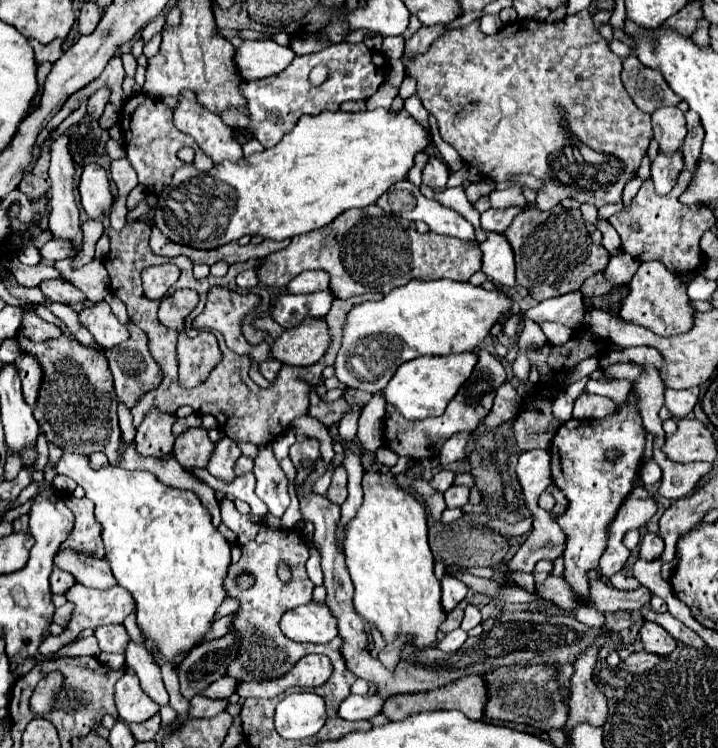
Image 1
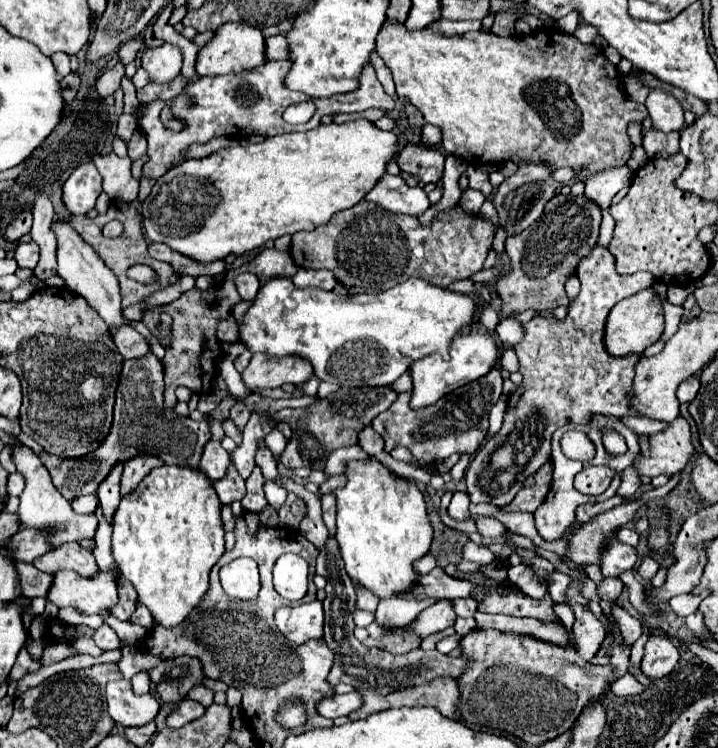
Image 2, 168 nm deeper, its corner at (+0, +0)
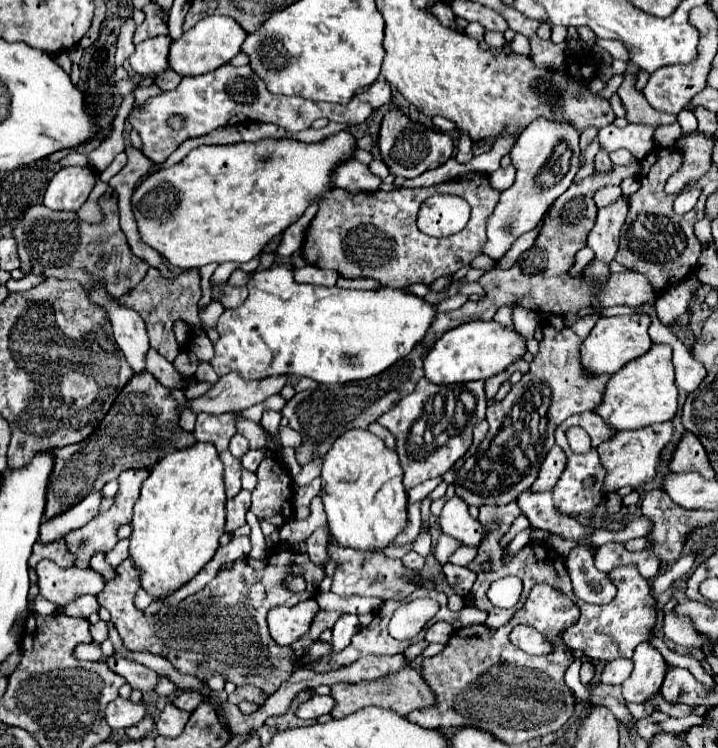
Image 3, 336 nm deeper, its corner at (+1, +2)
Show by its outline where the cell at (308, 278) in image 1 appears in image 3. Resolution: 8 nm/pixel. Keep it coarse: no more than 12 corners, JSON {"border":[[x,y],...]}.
{"border":[[317,266],[293,270],[295,282],[335,286],[339,274]]}

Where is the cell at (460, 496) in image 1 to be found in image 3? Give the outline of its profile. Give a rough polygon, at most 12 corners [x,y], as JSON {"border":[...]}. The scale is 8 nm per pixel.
{"border":[[457,496],[443,506],[445,534],[477,546],[485,528]]}

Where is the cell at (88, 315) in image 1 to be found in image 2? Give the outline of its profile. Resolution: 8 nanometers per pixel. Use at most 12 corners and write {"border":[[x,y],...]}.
{"border":[[134,328],[110,332],[124,358],[144,358],[150,340]]}

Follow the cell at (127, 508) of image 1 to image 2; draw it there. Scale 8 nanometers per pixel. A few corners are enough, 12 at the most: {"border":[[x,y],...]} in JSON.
{"border":[[154,468],[112,550],[152,618],[180,624],[224,552],[200,468]]}

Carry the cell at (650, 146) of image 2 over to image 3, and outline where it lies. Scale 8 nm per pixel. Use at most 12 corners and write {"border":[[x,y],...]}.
{"border":[[629,62],[617,90],[631,124],[659,126],[677,116],[653,110],[633,88],[637,66]]}

